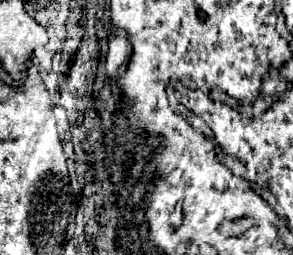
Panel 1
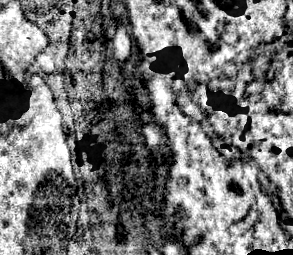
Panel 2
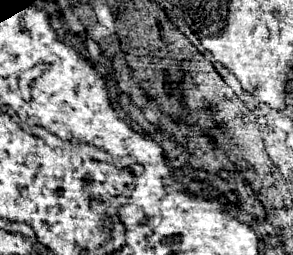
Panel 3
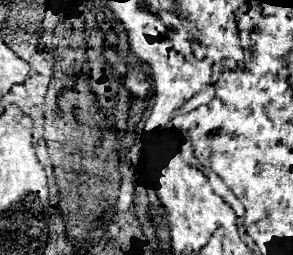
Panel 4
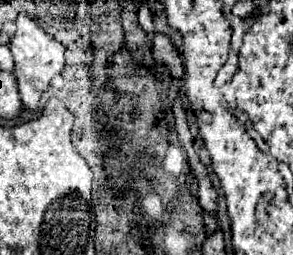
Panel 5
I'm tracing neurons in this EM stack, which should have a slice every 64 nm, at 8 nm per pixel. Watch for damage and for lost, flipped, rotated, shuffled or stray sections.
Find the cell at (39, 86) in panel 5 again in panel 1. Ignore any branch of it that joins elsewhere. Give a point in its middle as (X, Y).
(16, 35)

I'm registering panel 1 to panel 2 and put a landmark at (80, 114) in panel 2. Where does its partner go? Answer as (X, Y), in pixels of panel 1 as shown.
(78, 119)

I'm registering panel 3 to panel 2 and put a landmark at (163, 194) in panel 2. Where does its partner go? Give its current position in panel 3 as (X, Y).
(118, 72)

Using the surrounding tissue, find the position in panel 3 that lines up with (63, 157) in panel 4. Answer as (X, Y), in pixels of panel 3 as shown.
(204, 84)

